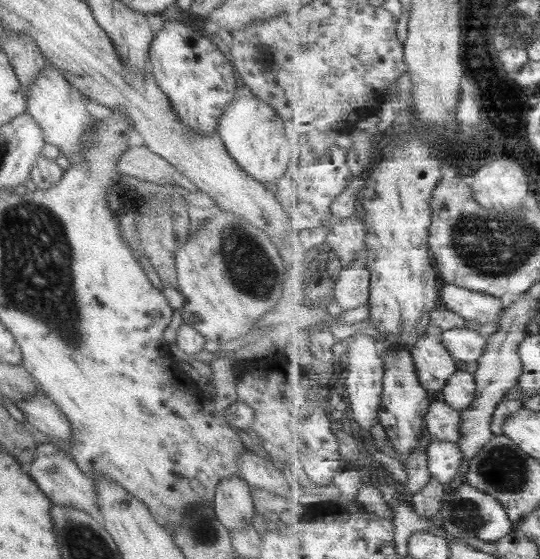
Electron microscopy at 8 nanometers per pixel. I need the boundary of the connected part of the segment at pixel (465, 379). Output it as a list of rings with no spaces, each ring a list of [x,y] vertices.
[[[459,371],[449,380],[449,385],[443,391],[442,398],[455,410],[463,413],[475,404],[477,389],[476,373],[472,371]]]

